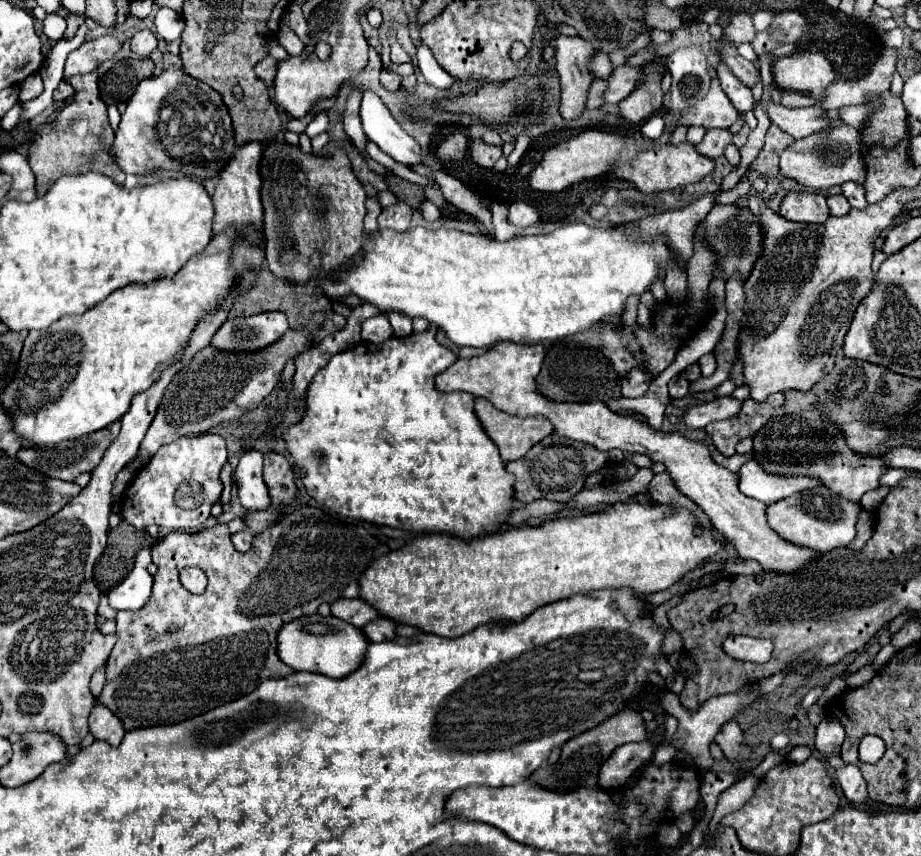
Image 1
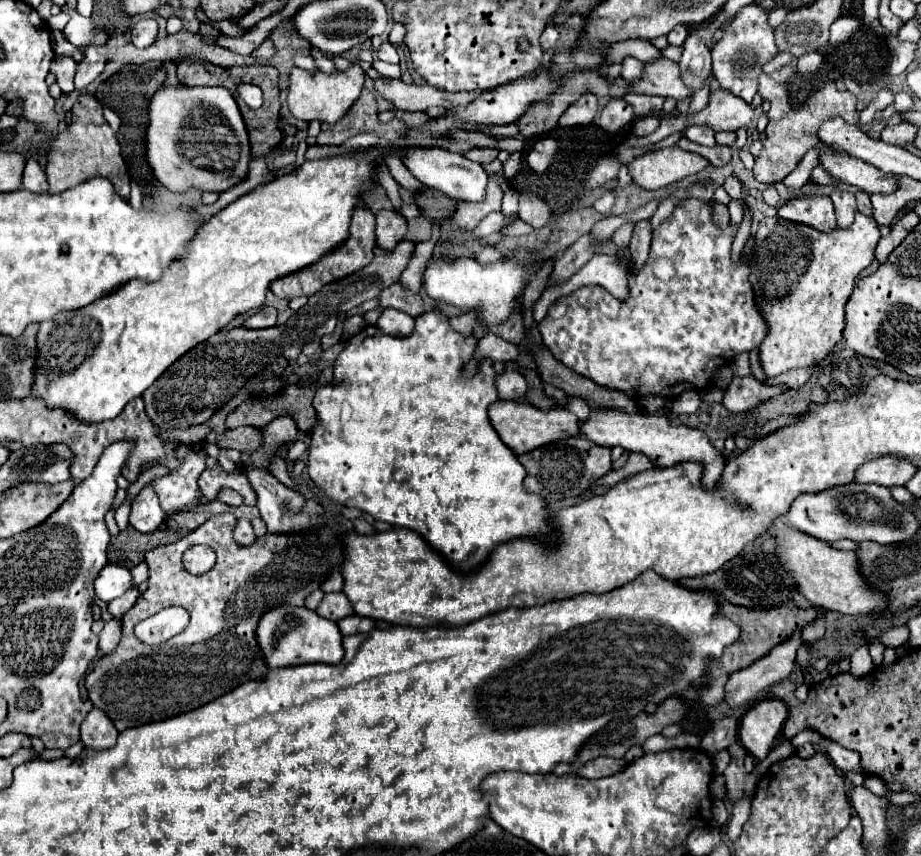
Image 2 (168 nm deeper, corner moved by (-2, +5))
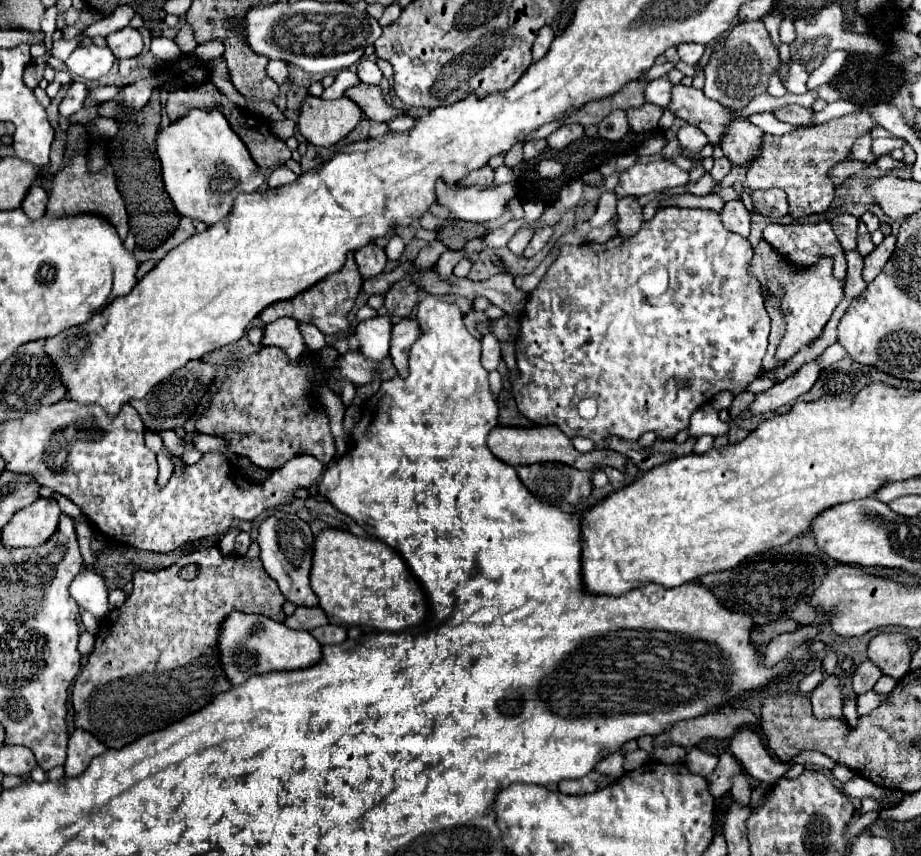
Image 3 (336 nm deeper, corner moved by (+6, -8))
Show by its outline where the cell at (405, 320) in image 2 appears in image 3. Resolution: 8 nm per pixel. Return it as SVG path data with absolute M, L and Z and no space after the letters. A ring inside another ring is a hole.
M403 318L397 324L393 324L389 354L393 358L393 364L399 372L399 376L409 374L409 364L407 364L409 350L415 344L415 340L419 338L419 334L421 334L421 326L419 326L417 318Z

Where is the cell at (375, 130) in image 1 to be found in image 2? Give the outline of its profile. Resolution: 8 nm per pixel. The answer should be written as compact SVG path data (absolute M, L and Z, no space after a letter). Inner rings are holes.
M407 147L401 151L403 165L417 177L425 187L443 191L451 199L461 201L483 201L487 187L487 173L479 163L469 161L465 155L457 155L439 147Z

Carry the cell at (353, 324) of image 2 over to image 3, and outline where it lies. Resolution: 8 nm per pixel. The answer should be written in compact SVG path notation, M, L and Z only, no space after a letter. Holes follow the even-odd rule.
M353 254L347 256L347 262L345 266L337 272L337 274L331 274L327 278L323 278L321 282L317 282L315 286L311 286L307 292L301 292L299 296L295 296L295 300L291 302L283 302L283 304L273 304L271 308L267 308L267 312L261 312L261 320L265 324L271 324L275 322L277 318L283 318L283 316L289 316L297 322L305 322L305 324L315 324L325 336L335 336L343 330L349 328L349 320L347 320L347 314L349 310L353 308L355 304L355 298L361 290L361 284L363 284L363 278L359 276L359 270L355 268L355 260L353 260Z

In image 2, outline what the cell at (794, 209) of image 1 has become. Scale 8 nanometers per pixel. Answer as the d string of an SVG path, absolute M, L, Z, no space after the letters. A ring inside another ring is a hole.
M797 195L785 201L779 209L777 215L789 221L805 223L811 225L819 231L831 231L835 229L835 211L833 203L827 195Z

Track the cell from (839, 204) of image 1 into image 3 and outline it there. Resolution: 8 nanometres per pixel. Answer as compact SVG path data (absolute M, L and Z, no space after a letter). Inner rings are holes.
M839 214L837 218L831 220L831 226L835 228L835 234L839 236L839 242L843 246L845 252L851 252L857 248L857 226L859 226L859 220L851 214Z

